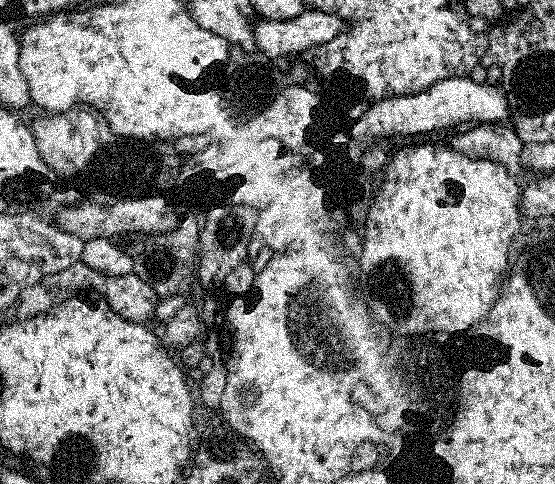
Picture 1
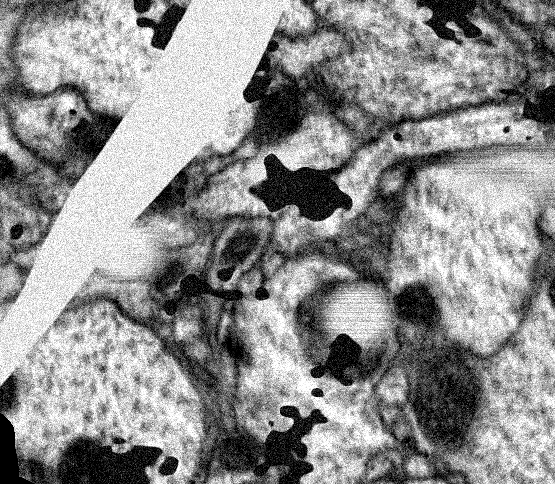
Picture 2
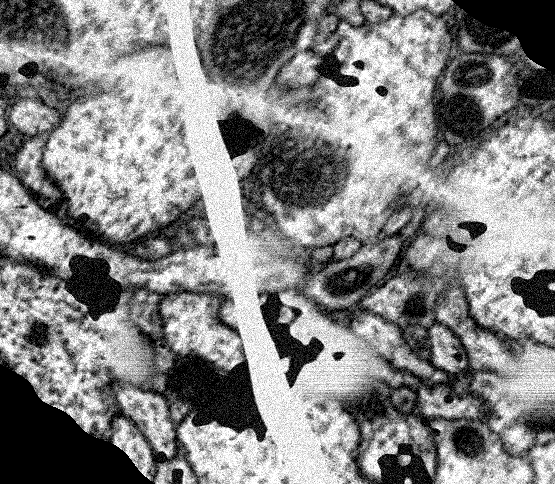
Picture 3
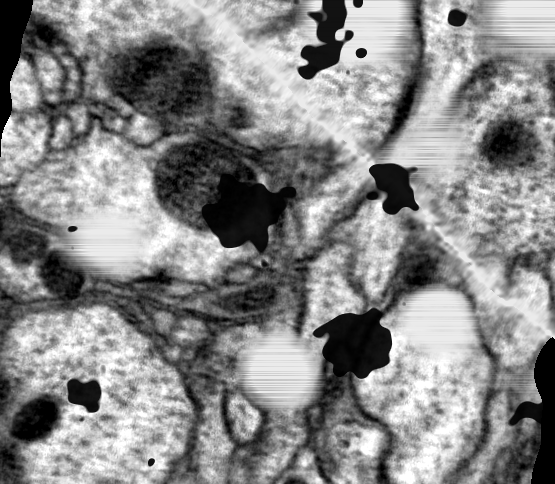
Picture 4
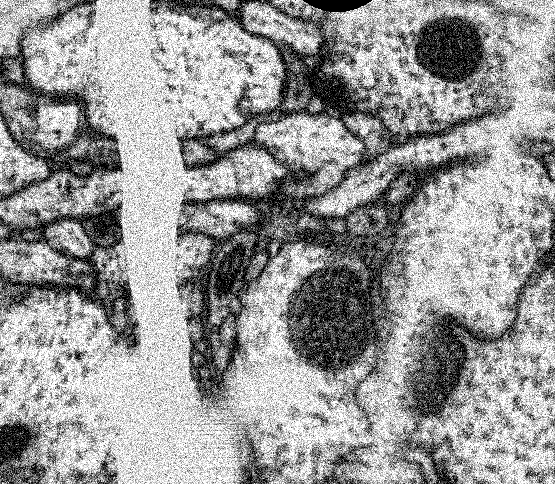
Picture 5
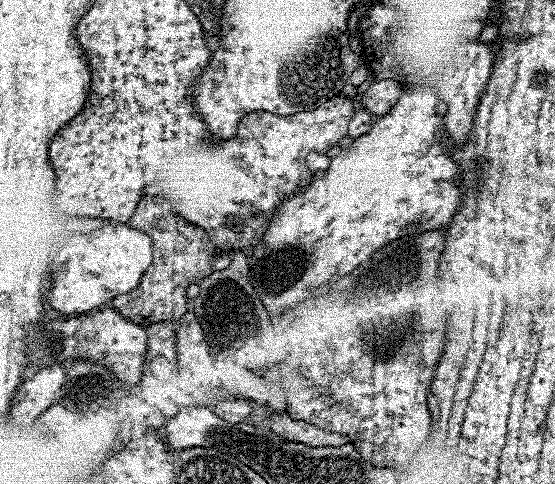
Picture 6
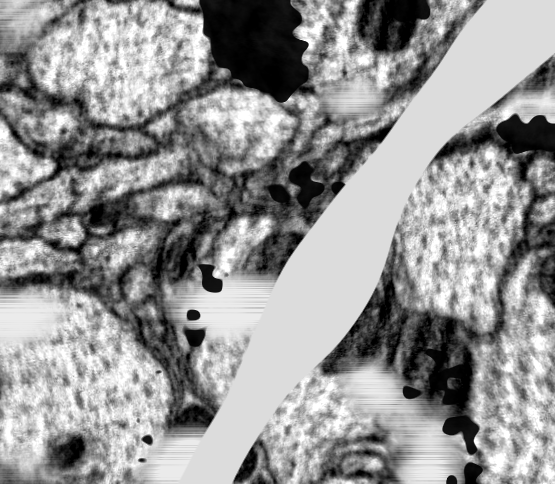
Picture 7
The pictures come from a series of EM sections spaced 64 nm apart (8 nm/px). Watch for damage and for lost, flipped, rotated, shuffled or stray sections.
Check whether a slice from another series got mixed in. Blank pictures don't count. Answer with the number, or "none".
6

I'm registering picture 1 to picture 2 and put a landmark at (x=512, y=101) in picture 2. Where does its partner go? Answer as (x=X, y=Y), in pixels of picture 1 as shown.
(x=479, y=72)

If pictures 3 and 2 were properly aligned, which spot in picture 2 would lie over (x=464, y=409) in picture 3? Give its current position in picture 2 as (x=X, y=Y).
(x=20, y=190)

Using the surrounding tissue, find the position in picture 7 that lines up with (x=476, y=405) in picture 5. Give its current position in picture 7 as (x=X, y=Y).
(x=502, y=417)

